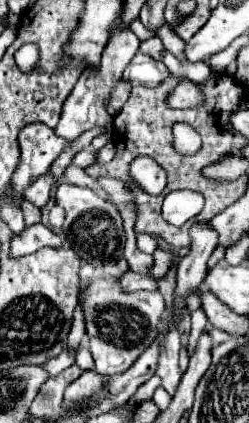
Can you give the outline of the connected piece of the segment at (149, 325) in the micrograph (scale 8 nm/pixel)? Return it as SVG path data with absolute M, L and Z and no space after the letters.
M99 277L89 281L81 291L81 309L85 315L85 329L89 337L89 349L95 359L95 369L101 375L117 375L127 371L137 357L147 349L155 337L159 319L165 311L165 303L159 291L137 291L137 293L125 293L119 285L119 279Z

